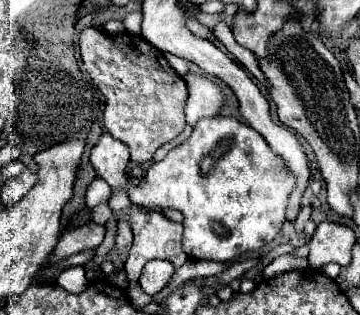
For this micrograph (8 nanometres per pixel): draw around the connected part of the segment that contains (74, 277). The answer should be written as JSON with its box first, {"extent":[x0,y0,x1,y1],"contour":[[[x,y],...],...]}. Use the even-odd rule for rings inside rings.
{"extent":[58,267,86,293],"contour":[[[68,267],[58,275],[58,285],[68,293],[78,293],[86,289],[86,275],[82,267]]]}

